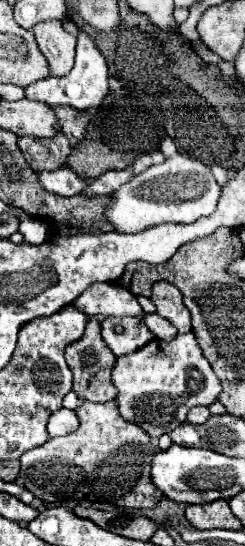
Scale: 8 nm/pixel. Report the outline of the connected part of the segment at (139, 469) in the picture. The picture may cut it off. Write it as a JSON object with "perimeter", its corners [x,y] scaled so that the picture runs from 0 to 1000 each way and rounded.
{"perimeter":[[[473,733],[335,736],[310,762],[327,769],[310,791],[261,802],[204,802],[180,817],[114,824],[82,839],[90,857],[65,883],[188,923],[237,916],[433,916],[498,930],[629,930],[661,901],[612,875],[612,846],[637,821],[596,791],[490,762]]]}

